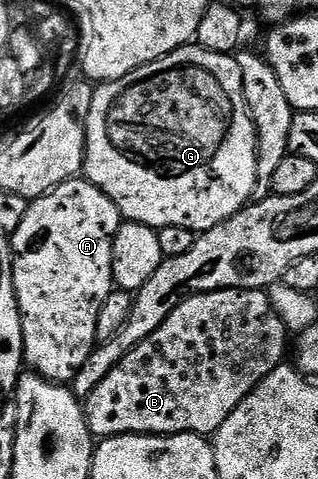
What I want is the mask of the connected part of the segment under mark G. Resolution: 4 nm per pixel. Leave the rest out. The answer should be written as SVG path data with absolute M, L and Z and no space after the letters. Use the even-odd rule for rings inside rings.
M197 45L181 47L171 55L160 57L132 73L128 77L120 77L111 83L103 83L92 97L92 109L86 122L86 162L85 178L92 185L101 189L112 202L118 206L123 220L131 223L142 223L146 227L183 227L195 233L201 233L228 221L236 212L242 210L255 198L254 187L258 181L258 134L254 128L252 117L246 108L242 92L242 74L238 68L238 60L233 54L221 55L205 51Z

